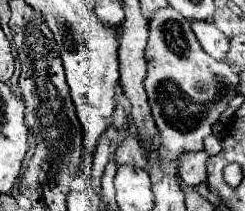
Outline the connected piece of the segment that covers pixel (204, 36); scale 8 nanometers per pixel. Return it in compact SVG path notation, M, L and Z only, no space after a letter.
M191 22L191 28L209 56L217 60L225 60L229 50L229 38L213 22Z

